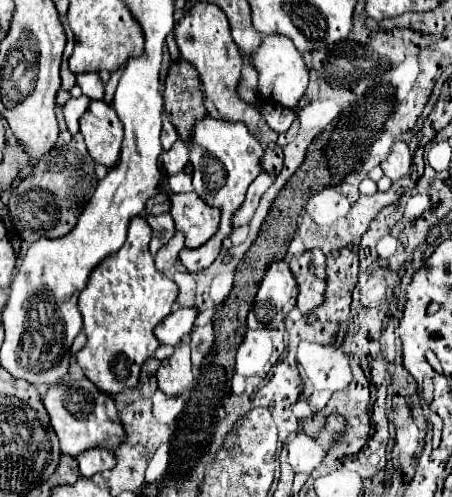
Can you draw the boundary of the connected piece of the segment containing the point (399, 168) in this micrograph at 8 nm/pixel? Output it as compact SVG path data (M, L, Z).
M395 141L393 147L391 147L389 157L381 163L383 173L391 181L397 181L397 179L401 179L409 173L409 167L411 167L411 153L409 153L407 143L405 141Z

